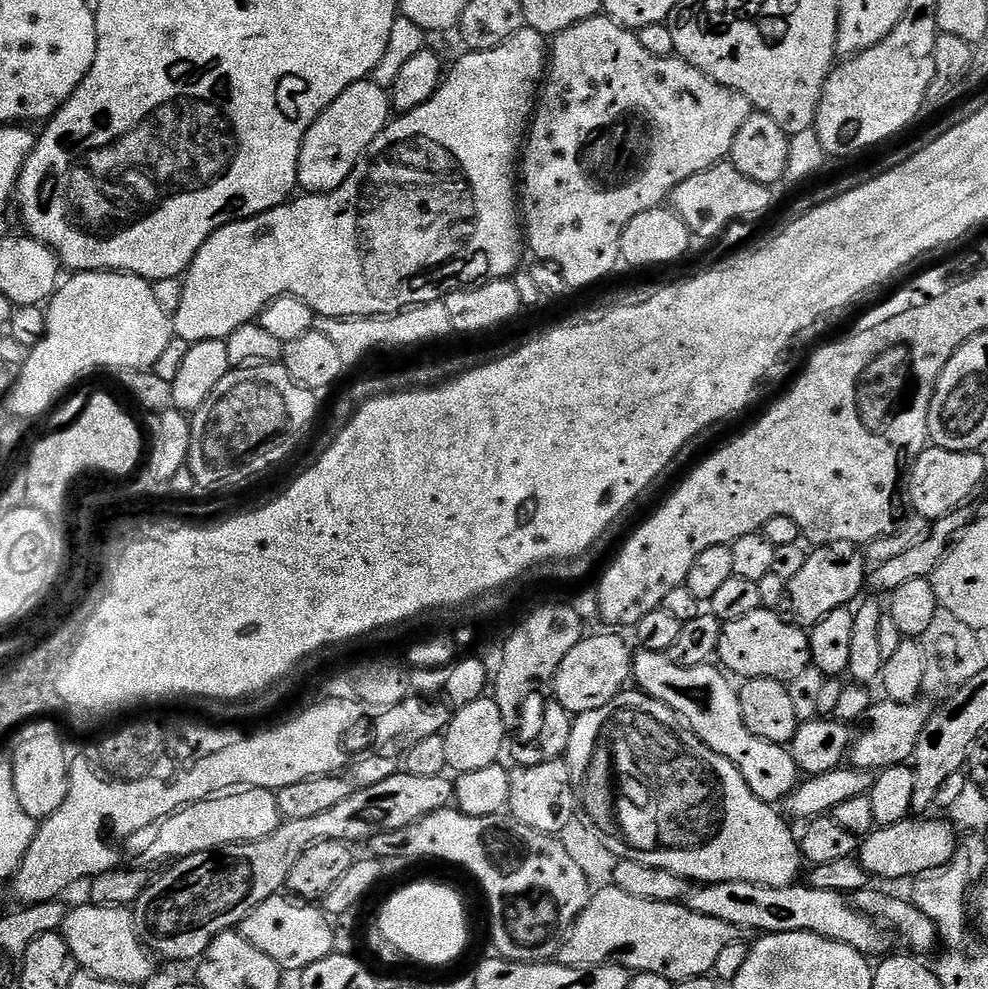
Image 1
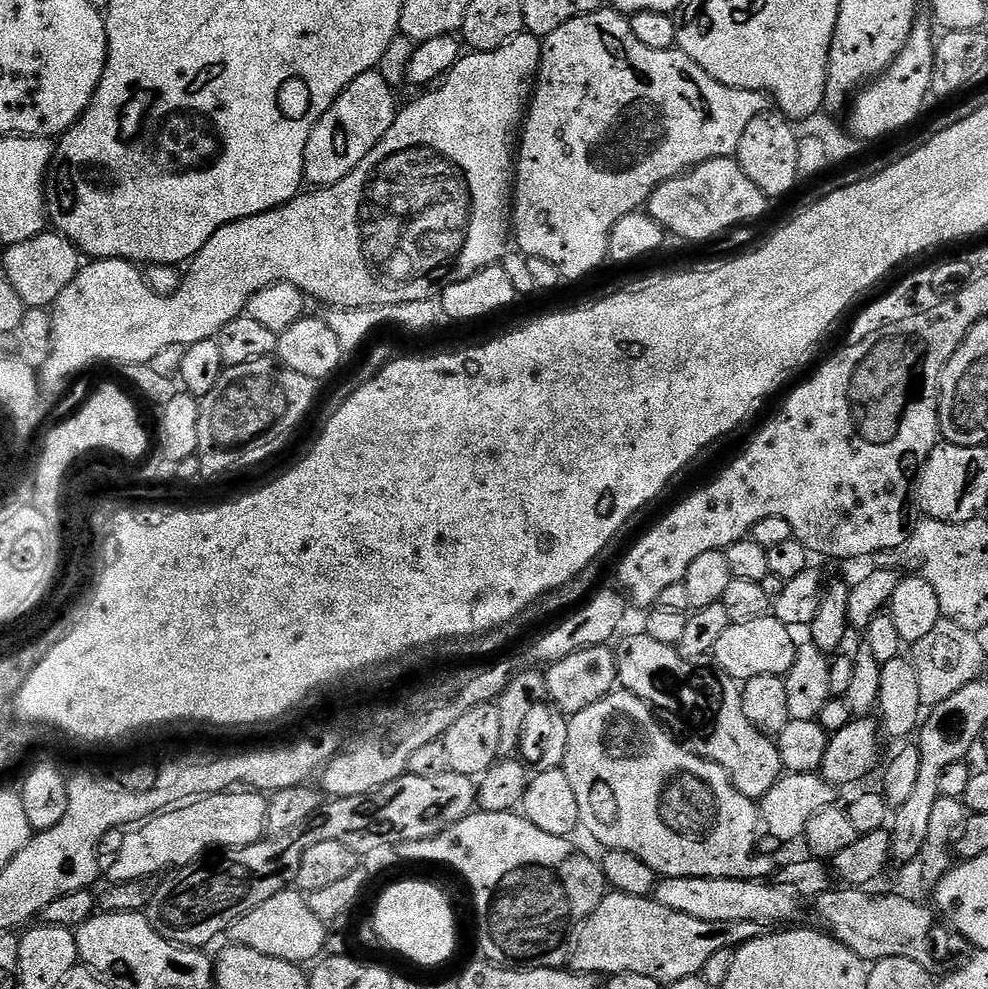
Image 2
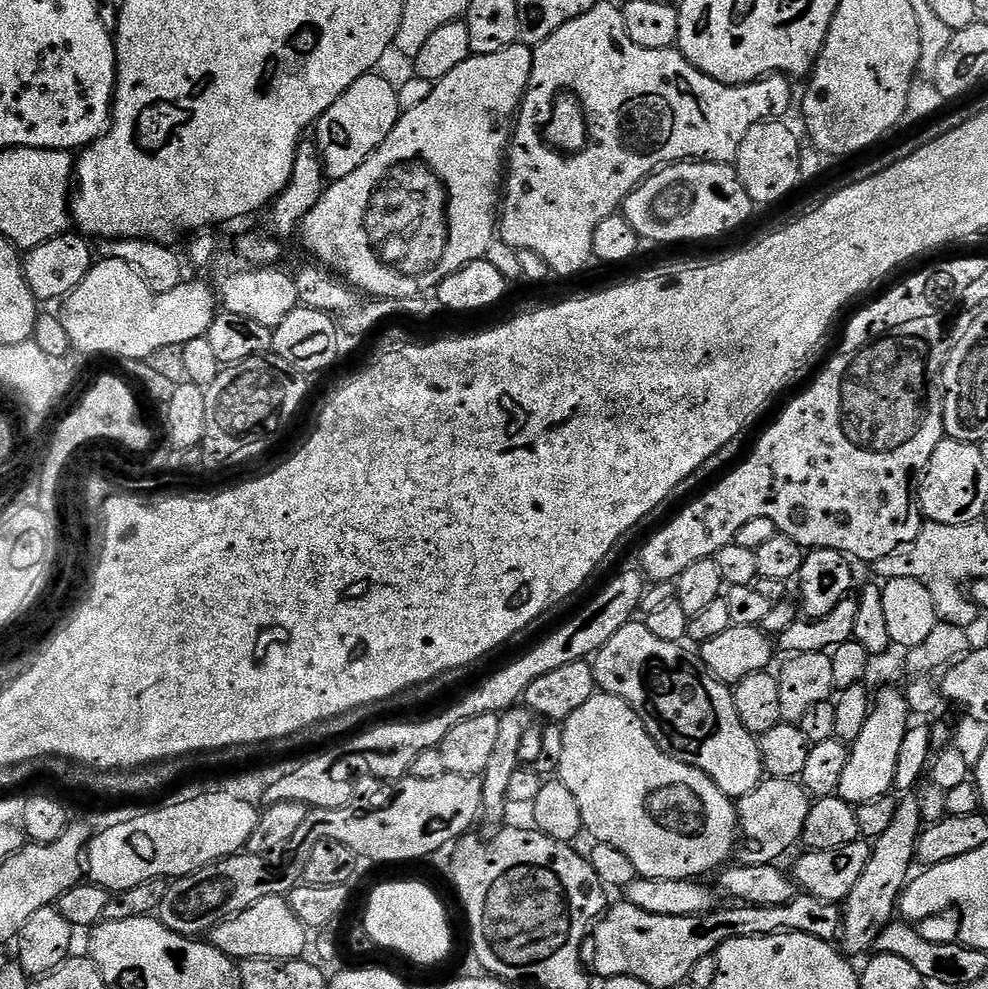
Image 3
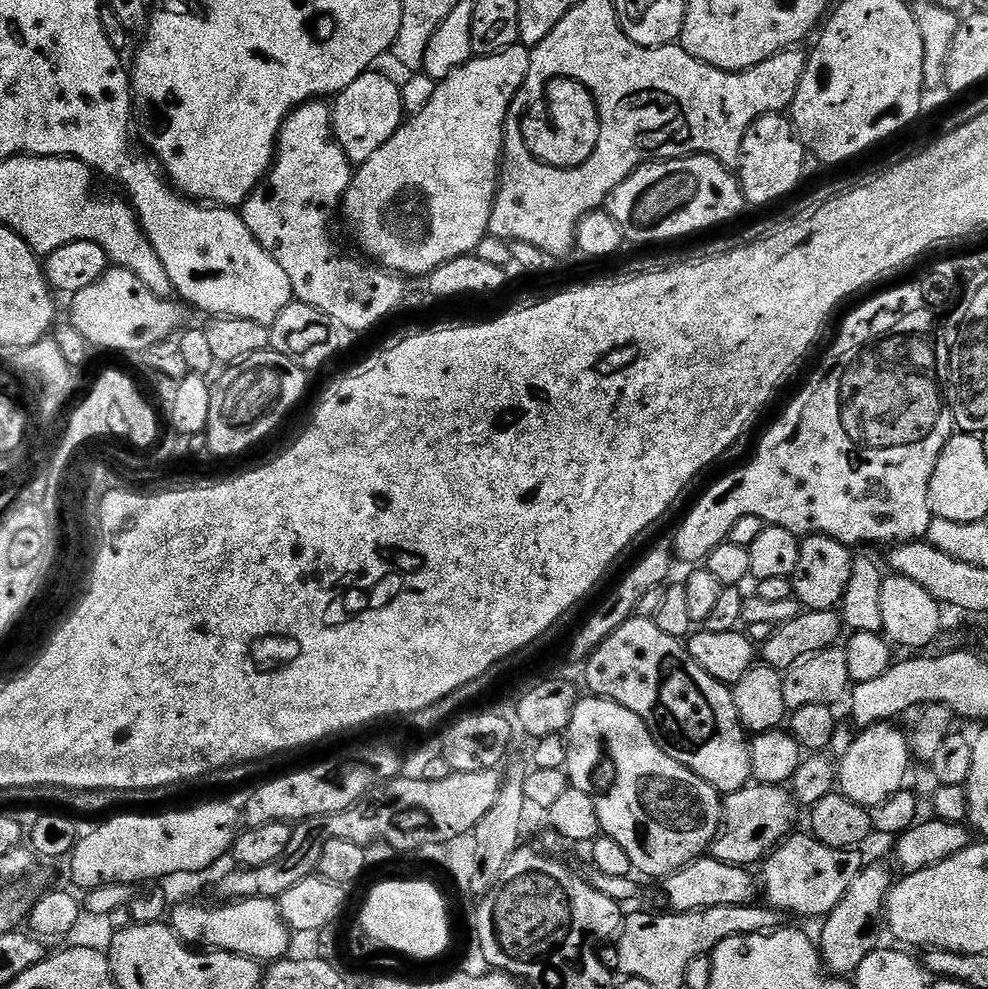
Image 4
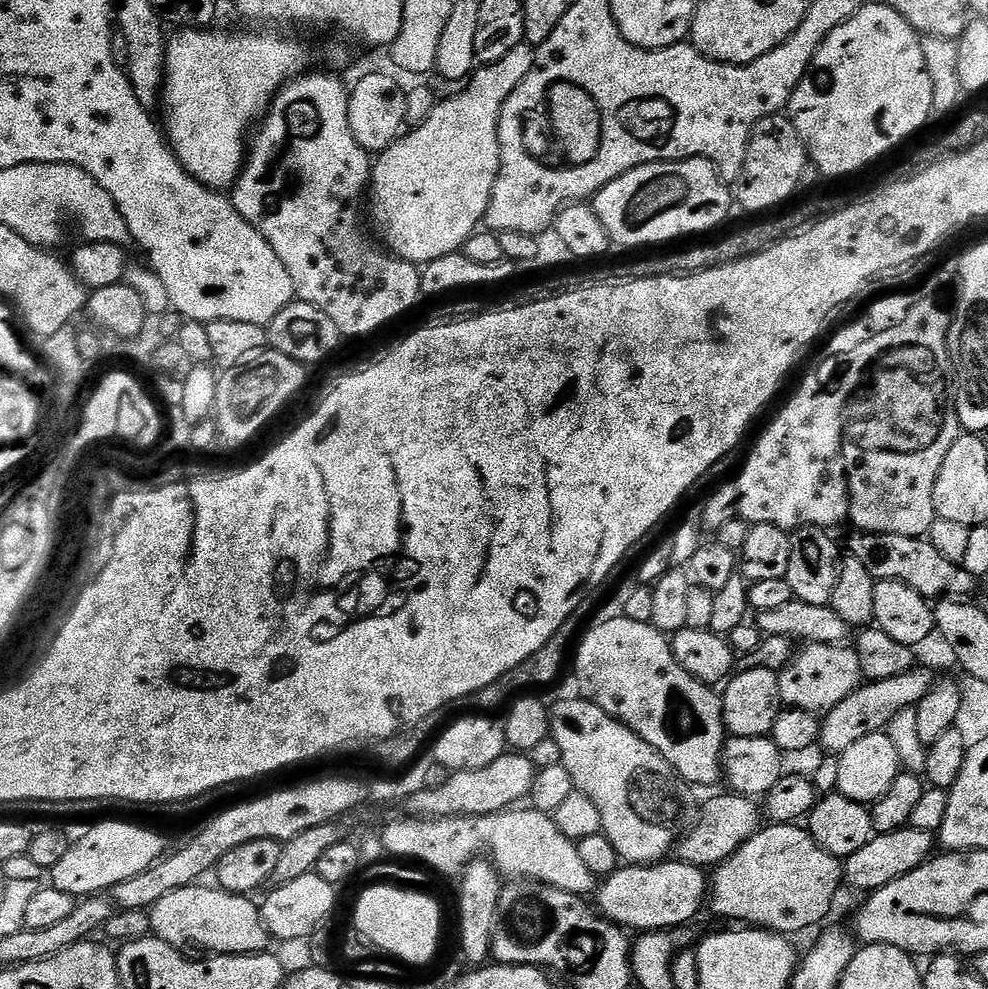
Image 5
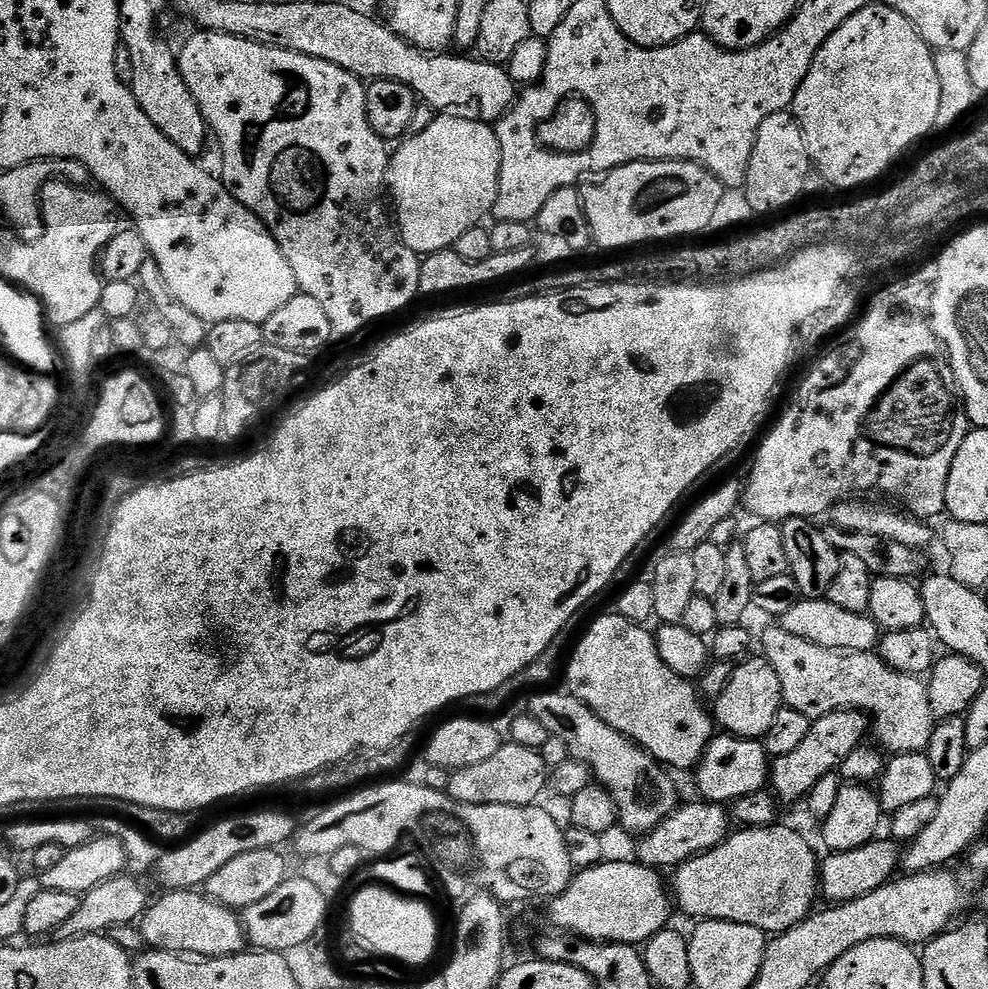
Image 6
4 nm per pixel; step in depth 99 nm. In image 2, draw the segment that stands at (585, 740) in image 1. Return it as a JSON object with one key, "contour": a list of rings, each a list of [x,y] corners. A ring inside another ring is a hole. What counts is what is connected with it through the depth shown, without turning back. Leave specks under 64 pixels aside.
{"contour":[[[614,690],[606,698],[594,702],[594,706],[586,706],[586,710],[575,713],[568,720],[568,741],[562,767],[566,778],[570,778],[570,786],[574,794],[578,797],[583,831],[588,831],[601,844],[601,849],[634,854],[639,860],[646,862],[646,866],[650,866],[650,870],[654,870],[660,878],[669,876],[670,878],[764,880],[773,875],[771,858],[756,856],[756,827],[759,829],[762,824],[757,801],[746,798],[746,794],[735,788],[726,770],[722,770],[722,766],[718,766],[713,760],[695,756],[691,748],[674,738],[673,733],[658,719],[657,713],[649,708],[645,700],[640,700],[632,692]]]}

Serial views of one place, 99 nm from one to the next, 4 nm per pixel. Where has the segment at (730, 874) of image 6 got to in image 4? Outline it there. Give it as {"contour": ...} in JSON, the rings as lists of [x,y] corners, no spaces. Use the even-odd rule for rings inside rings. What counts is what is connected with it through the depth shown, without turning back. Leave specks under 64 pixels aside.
{"contour":[[[792,834],[781,840],[763,861],[764,873],[759,873],[758,876],[759,883],[762,885],[762,896],[765,896],[763,899],[767,907],[777,908],[779,912],[785,914],[797,912],[800,916],[823,918],[834,910],[834,906],[838,906],[838,902],[842,902],[842,894],[846,894],[850,882],[854,882],[861,868],[865,867],[866,860],[859,856],[859,851],[850,848],[831,848],[818,842],[811,834],[796,835]]]}

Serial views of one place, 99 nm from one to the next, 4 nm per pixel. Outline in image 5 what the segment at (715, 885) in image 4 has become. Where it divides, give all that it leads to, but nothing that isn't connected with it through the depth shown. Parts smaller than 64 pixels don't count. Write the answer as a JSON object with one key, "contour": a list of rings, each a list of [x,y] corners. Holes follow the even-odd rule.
{"contour":[[[675,858],[655,864],[621,866],[603,877],[602,883],[595,889],[595,896],[595,907],[605,920],[633,933],[677,930],[690,923],[703,904],[705,907],[710,896],[710,876],[705,869]]]}

